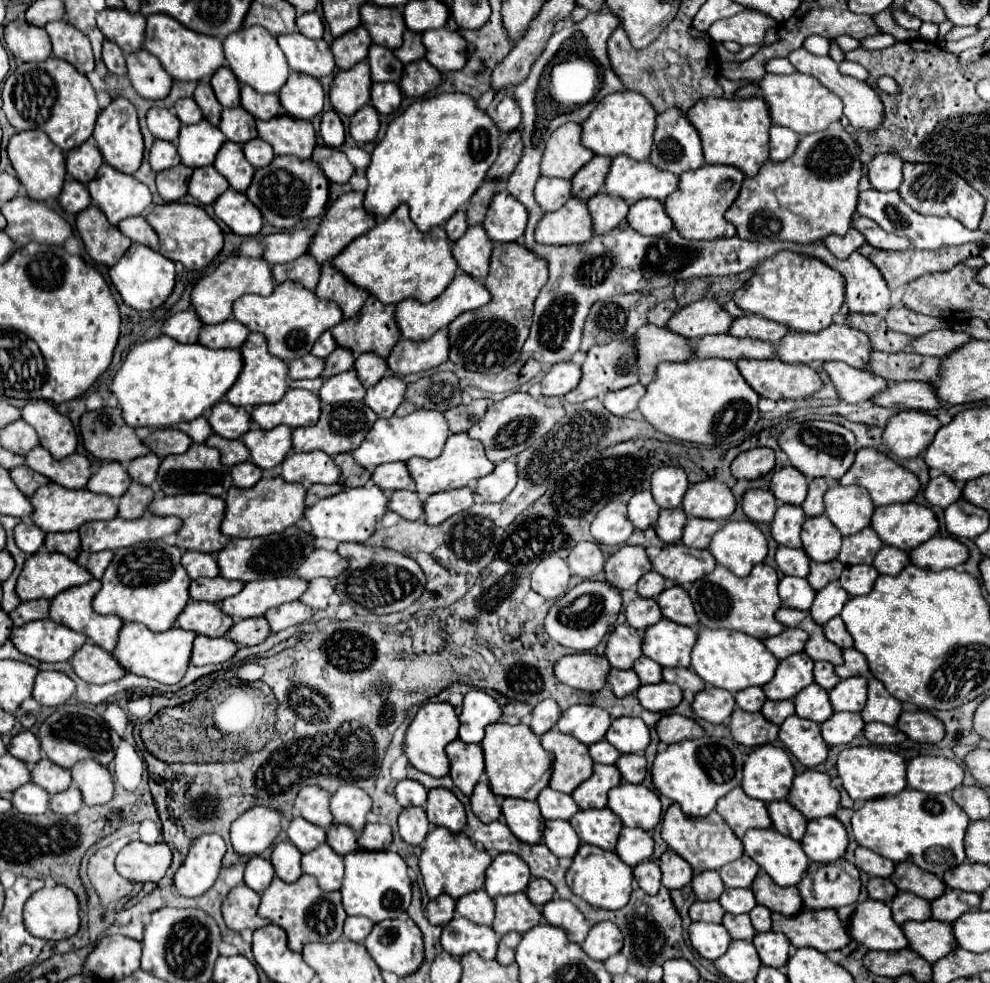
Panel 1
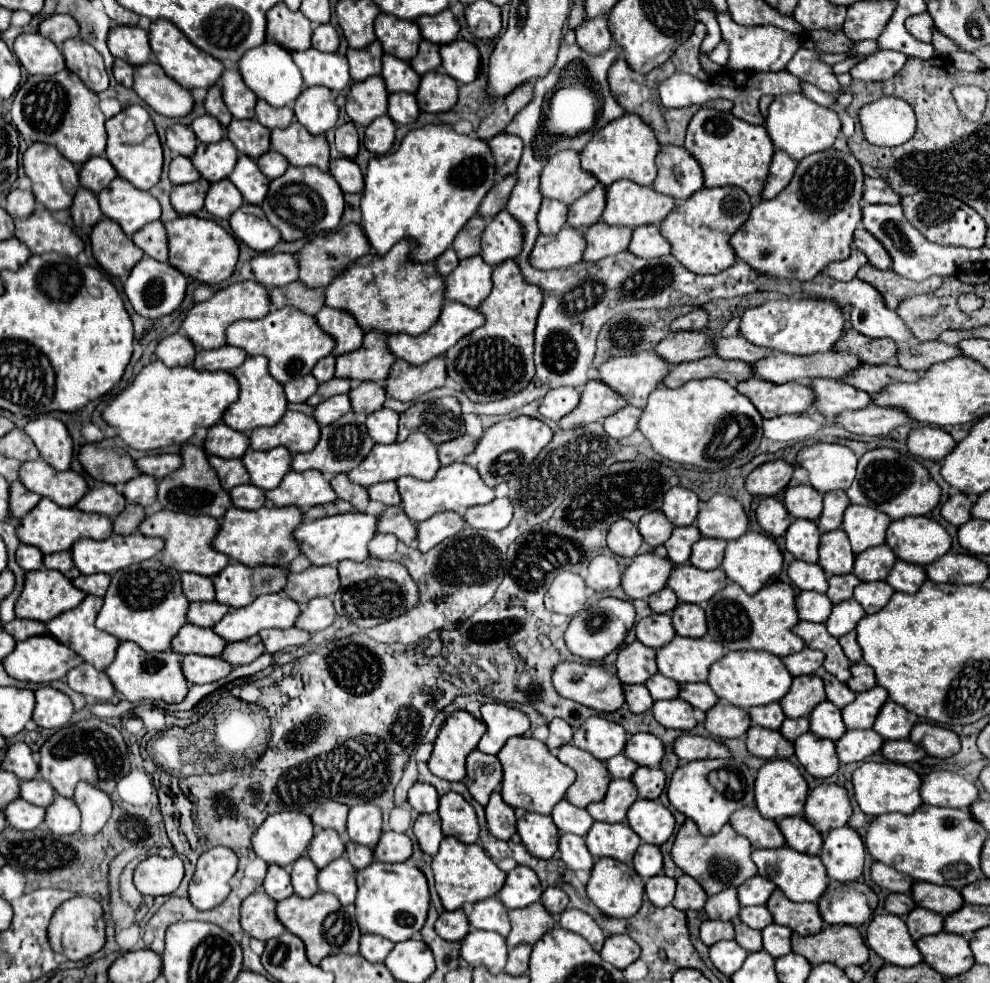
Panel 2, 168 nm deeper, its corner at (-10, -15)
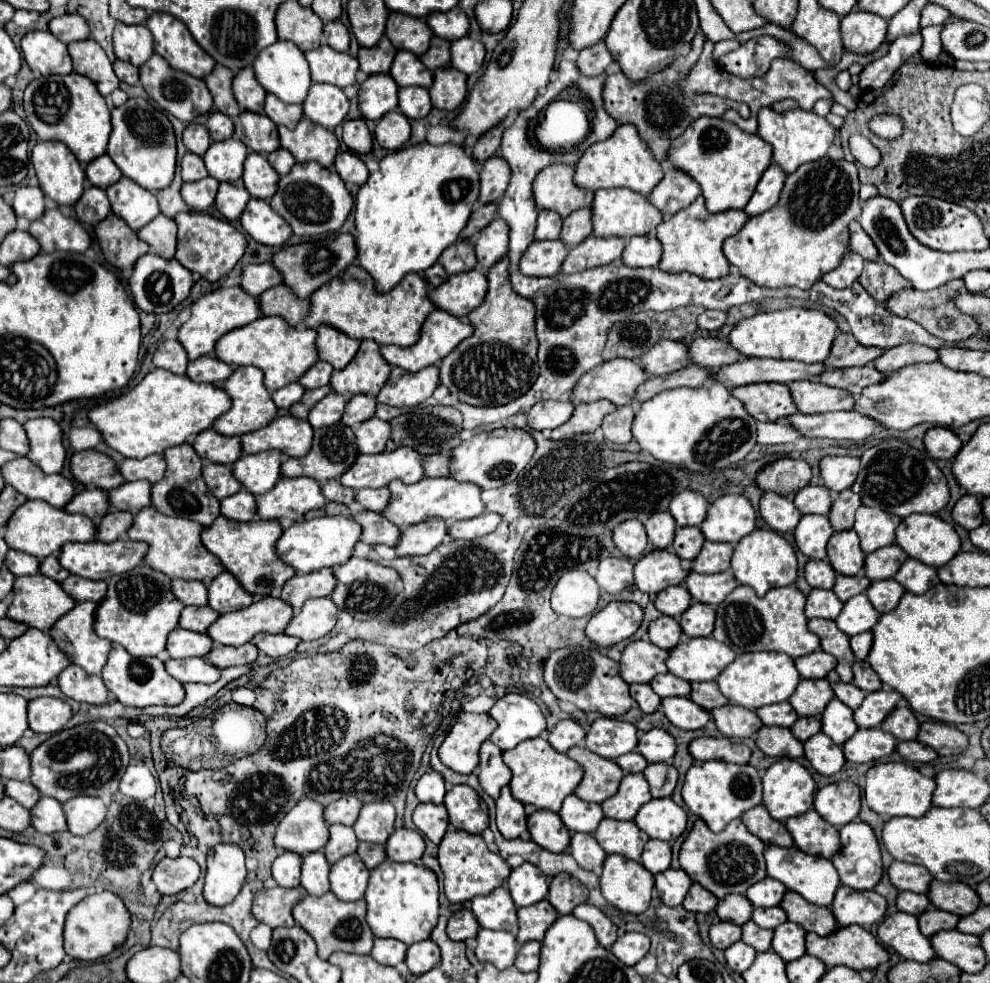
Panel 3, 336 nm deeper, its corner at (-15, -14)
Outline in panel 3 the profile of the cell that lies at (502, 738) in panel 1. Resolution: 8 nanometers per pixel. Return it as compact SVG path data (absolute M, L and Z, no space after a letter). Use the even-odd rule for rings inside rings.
M541 737L523 741L515 749L503 751L503 761L513 771L513 779L509 783L513 797L519 799L521 803L531 803L539 809L559 811L563 799L575 791L575 787L579 785L579 781L583 777L583 767L577 761L569 759L565 753L555 751Z

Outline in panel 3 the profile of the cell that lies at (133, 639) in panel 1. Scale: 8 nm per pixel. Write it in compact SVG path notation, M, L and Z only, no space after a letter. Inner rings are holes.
M113 645L109 659L101 671L101 679L105 683L105 687L109 689L109 693L123 703L125 707L151 707L151 705L179 705L185 697L185 689L183 685L173 679L167 671L163 661L159 661L157 657L143 657L143 659L135 659L131 657L123 647Z

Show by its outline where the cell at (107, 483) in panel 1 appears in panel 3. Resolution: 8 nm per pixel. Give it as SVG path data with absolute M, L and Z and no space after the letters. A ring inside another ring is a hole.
M89 489L89 491L81 491L75 493L73 499L63 507L63 511L67 513L81 513L87 515L93 523L99 523L103 519L103 515L109 509L109 501L105 491L101 489Z

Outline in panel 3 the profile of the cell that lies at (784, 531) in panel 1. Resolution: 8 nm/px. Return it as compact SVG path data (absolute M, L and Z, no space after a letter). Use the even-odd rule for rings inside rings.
M803 515L795 529L795 543L809 559L827 559L827 541L833 535L833 527L823 515Z

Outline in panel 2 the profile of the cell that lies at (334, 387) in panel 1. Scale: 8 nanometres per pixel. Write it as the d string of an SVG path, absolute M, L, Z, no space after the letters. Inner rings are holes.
M340 394L340 396L332 396L324 402L320 402L316 406L316 412L314 412L314 418L320 426L326 426L338 418L342 418L344 414L352 412L352 404L350 404L350 398L348 394Z

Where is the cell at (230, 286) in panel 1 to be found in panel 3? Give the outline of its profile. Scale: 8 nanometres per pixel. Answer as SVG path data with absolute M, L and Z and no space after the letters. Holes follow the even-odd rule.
M241 287L215 289L191 305L191 317L179 327L177 341L185 347L187 357L193 361L197 357L211 355L219 337L223 337L227 331L243 327L255 319L259 319L259 303L255 297L247 295Z

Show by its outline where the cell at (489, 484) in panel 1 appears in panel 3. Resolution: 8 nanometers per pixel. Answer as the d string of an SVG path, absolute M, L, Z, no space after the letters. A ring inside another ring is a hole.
M483 513L475 519L447 523L447 533L451 539L477 539L477 537L483 537L483 535L495 531L497 525L499 525L499 515Z

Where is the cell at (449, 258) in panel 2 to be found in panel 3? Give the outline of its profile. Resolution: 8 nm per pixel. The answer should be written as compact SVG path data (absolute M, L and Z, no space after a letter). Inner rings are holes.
M435 263L433 267L429 267L429 269L423 273L423 277L425 277L425 281L427 281L431 287L439 287L441 283L445 283L447 273L445 273L443 267L439 267L439 263Z

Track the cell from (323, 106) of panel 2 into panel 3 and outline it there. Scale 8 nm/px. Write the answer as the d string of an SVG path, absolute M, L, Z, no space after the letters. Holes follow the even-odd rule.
M313 83L307 99L303 101L303 111L313 123L335 129L347 117L349 99L345 97L343 89L335 85Z

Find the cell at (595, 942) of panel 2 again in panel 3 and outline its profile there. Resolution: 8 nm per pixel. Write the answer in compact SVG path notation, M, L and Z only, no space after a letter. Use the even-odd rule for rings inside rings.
M583 903L583 905L575 907L573 915L575 915L577 919L581 919L581 921L587 921L587 923L595 929L597 941L599 941L605 949L611 949L611 945L613 945L615 939L617 939L617 925L615 925L607 915L603 915L603 911L599 911L599 909L593 907L593 905Z

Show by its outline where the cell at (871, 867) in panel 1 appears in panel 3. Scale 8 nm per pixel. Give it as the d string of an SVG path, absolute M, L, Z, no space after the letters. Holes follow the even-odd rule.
M893 861L889 867L889 879L899 891L913 891L913 893L927 893L931 883L931 873L925 867Z

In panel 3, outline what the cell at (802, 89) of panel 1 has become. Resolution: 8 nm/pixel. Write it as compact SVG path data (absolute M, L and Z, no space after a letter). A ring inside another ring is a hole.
M763 107L763 111L759 111L757 135L773 147L775 163L785 173L793 173L793 171L797 171L799 165L819 161L821 157L825 157L829 145L835 139L835 129L827 123L825 117L819 117L813 111L791 109L785 113L775 113L771 107Z

